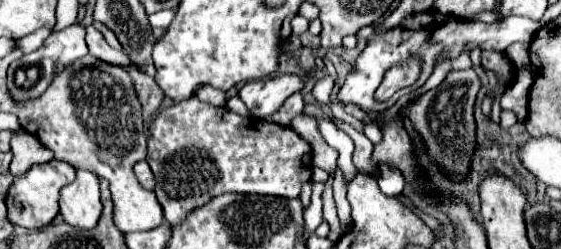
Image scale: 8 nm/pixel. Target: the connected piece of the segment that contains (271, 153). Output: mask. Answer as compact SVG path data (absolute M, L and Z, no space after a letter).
M197 98L183 100L157 112L149 126L149 154L147 162L155 174L155 194L165 212L165 220L181 224L185 214L203 206L211 198L225 192L247 192L247 194L273 194L283 198L297 198L301 186L311 174L311 146L289 126L265 122L257 118L243 118L227 108L215 108Z

